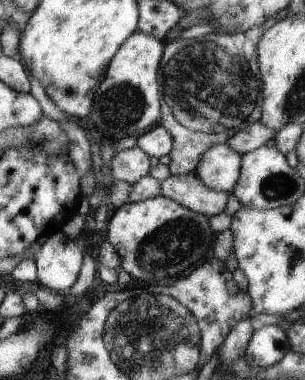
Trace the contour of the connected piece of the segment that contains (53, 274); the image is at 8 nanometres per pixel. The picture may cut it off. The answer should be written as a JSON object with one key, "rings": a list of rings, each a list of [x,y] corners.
{"rings":[[[63,231],[48,236],[35,259],[41,287],[66,294],[77,281],[83,263],[82,250]]]}

